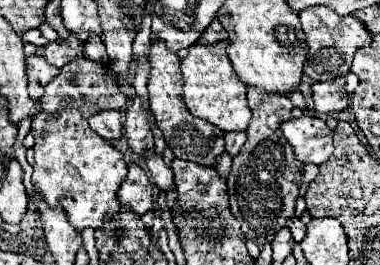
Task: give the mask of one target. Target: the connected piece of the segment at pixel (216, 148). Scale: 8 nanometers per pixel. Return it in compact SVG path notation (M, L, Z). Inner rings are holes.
M155 41L149 47L149 63L151 63L151 77L149 77L149 105L151 113L155 117L157 127L161 129L167 147L173 151L177 159L193 161L197 165L215 167L217 157L225 153L225 141L223 131L215 125L209 125L207 121L193 119L185 101L183 101L183 75L179 69L181 59L171 53L163 41Z

